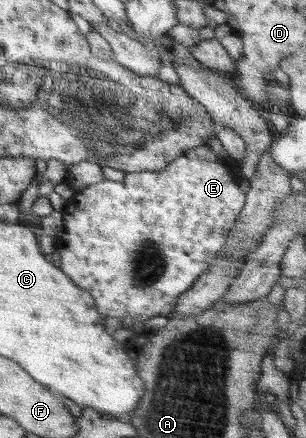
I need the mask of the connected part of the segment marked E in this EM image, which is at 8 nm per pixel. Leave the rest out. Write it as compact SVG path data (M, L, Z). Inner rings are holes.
M203 144L199 147L189 149L181 157L175 158L167 164L167 167L159 171L126 172L123 181L105 179L99 181L99 183L88 185L79 191L75 191L69 201L65 203L63 209L66 233L54 240L54 245L57 247L56 250L59 251L59 257L61 257L59 269L65 275L69 275L77 287L81 287L81 289L88 291L93 296L95 307L103 317L118 317L127 322L133 322L135 320L144 321L151 319L156 315L168 316L176 304L178 295L191 289L194 281L197 281L197 278L203 272L210 269L212 261L225 244L227 231L232 228L238 217L237 215L239 215L245 203L246 194L239 188L239 184L237 183L237 175L233 175L231 171L227 171L217 161L215 152L207 144Z

